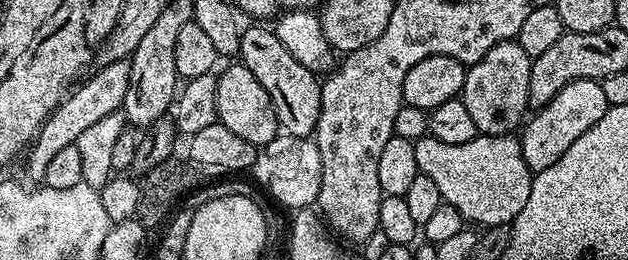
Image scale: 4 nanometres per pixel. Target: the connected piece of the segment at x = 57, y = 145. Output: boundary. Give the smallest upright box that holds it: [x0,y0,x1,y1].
[26,61,129,183]

